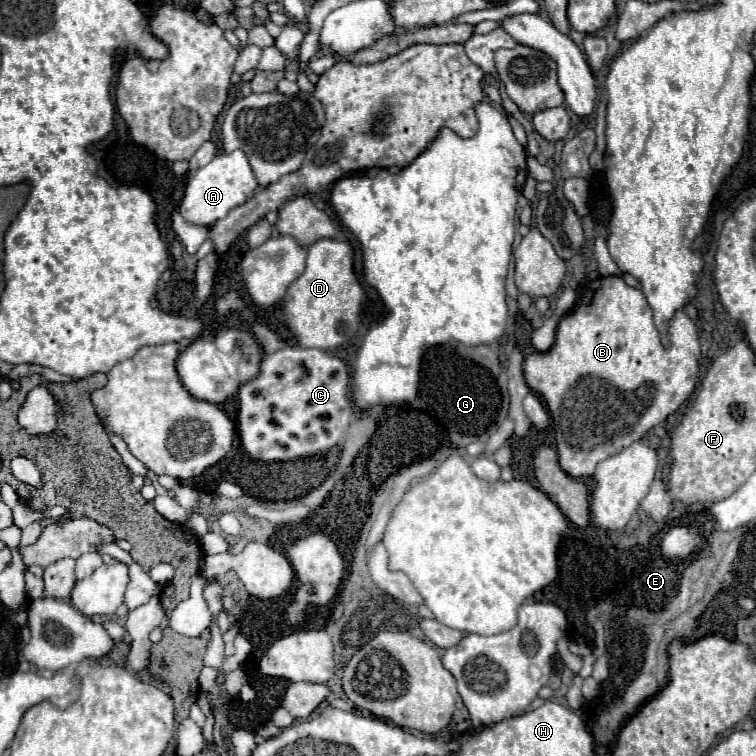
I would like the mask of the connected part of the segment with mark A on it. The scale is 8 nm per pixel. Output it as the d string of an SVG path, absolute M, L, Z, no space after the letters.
M245 151L221 153L221 155L215 155L215 159L209 165L191 173L179 213L185 217L185 221L193 225L209 227L215 221L223 219L233 207L239 207L241 203L245 203L257 189L259 189L259 183L251 171Z

